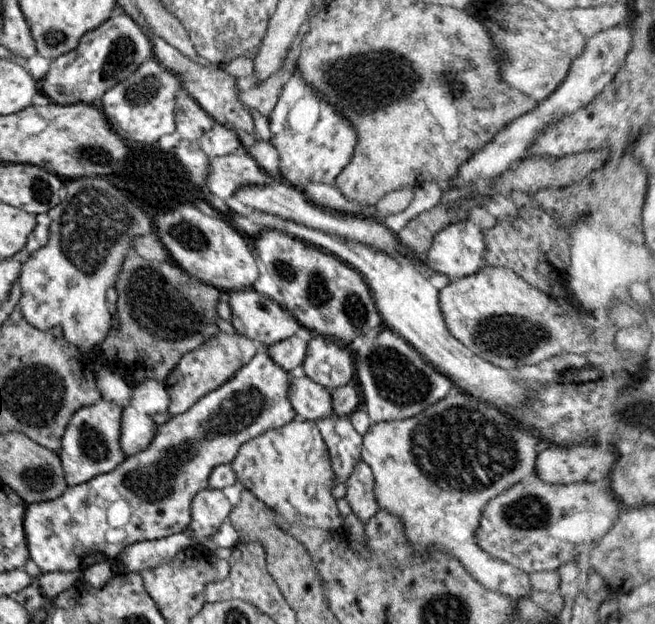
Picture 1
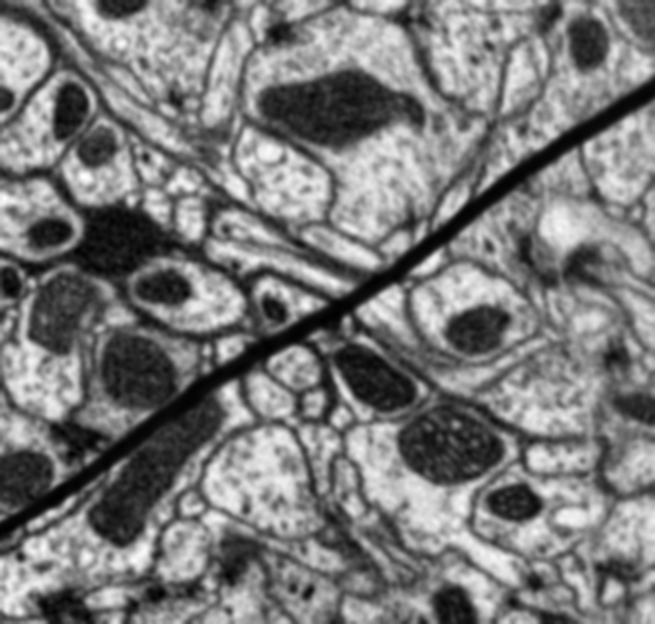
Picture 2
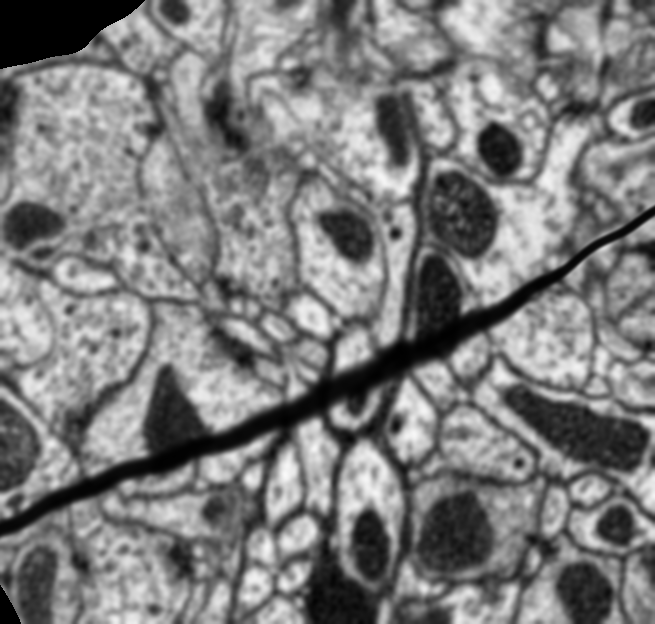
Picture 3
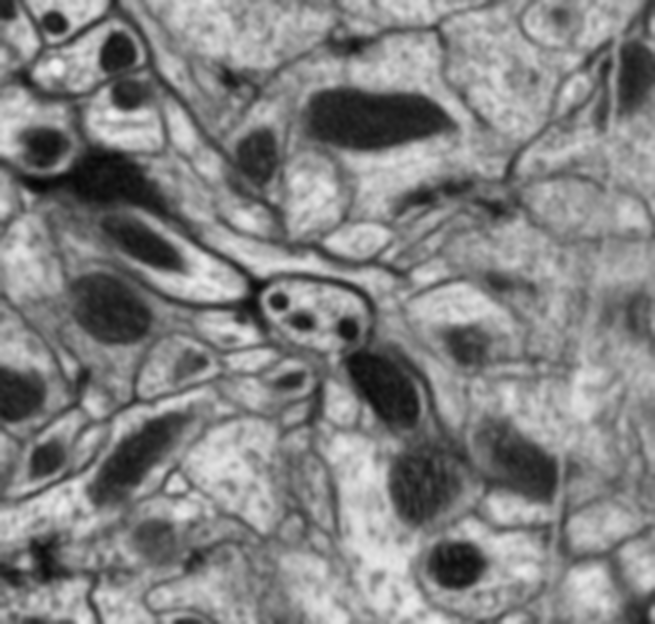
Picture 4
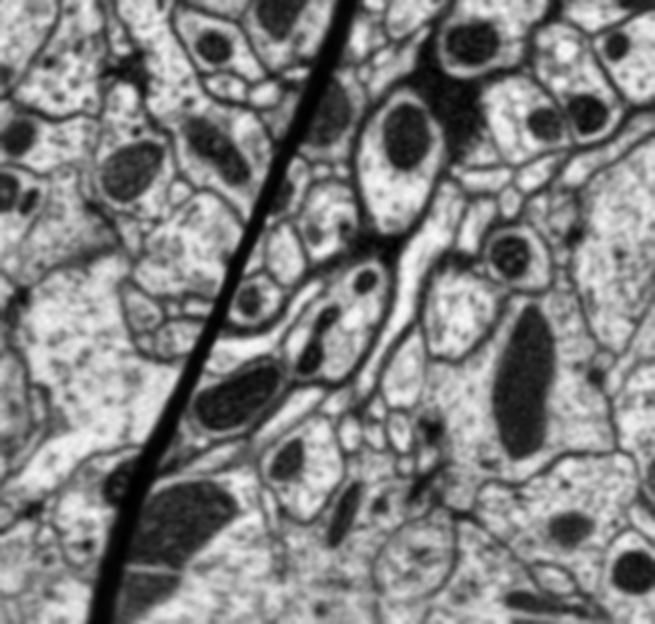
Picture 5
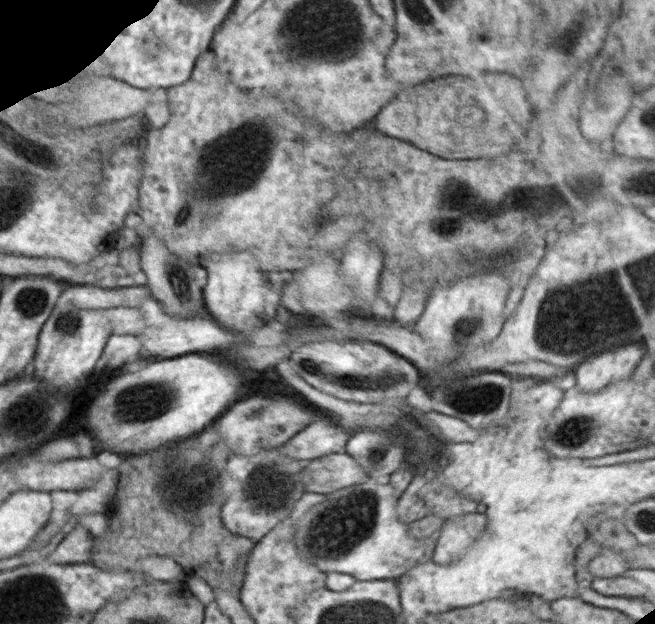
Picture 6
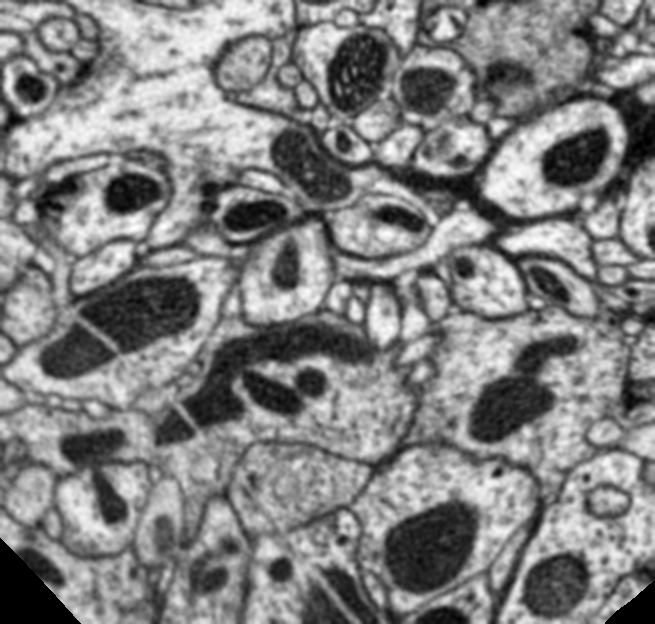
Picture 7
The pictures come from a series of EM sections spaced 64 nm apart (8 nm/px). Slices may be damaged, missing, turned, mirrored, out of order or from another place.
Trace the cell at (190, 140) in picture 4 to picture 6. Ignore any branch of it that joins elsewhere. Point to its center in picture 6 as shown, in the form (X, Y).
(86, 297)

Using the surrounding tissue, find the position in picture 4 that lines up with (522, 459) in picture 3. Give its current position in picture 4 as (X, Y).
(152, 392)

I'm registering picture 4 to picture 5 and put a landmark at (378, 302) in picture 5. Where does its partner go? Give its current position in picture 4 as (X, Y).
(297, 287)

